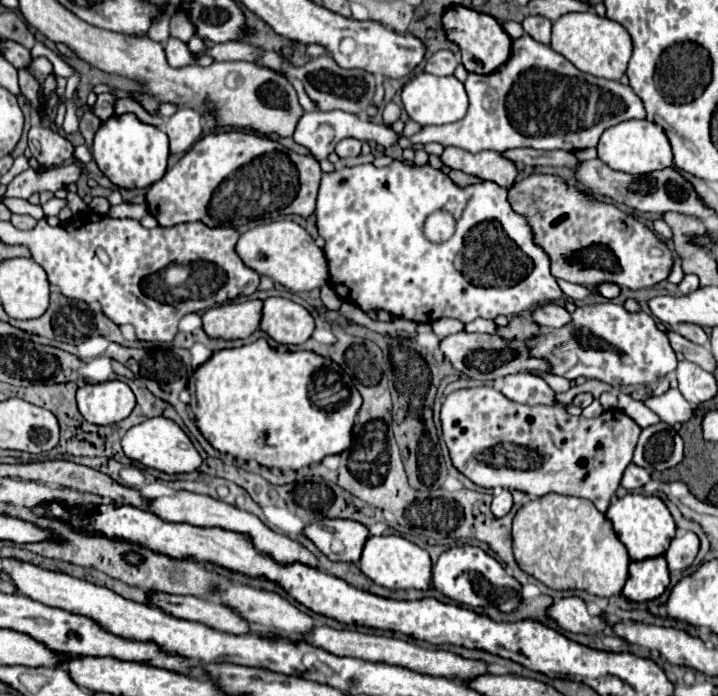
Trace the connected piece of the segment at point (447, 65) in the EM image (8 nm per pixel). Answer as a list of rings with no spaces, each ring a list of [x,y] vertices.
[[[438,50],[436,54],[432,54],[426,60],[424,72],[434,74],[434,76],[450,76],[450,74],[454,74],[454,68],[456,68],[454,54],[450,50]]]

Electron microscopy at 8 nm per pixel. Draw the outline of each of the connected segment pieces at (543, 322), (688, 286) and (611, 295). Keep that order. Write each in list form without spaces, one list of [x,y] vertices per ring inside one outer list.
[[[544,304],[532,312],[532,322],[540,328],[560,328],[568,324],[570,314],[558,304]]]
[[[686,274],[684,278],[682,278],[682,282],[678,284],[678,290],[682,292],[682,294],[690,294],[690,292],[694,292],[698,288],[698,276],[696,274]]]
[[[600,282],[600,284],[594,286],[594,292],[604,296],[604,298],[608,298],[608,300],[614,300],[620,294],[620,290],[622,288],[616,282]]]

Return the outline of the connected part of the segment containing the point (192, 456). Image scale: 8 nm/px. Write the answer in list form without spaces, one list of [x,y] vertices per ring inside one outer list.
[[[164,416],[148,418],[148,420],[140,422],[138,426],[132,426],[122,438],[122,448],[130,460],[140,462],[146,468],[156,468],[156,470],[162,470],[168,474],[194,472],[202,464],[202,458],[200,458],[198,450],[194,448],[194,444],[190,442],[190,438],[186,436],[186,432],[176,422],[172,422]]]

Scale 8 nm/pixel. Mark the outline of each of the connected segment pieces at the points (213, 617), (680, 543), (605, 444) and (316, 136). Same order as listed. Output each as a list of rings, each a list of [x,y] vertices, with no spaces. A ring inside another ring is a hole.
[[[148,592],[148,598],[152,606],[180,620],[200,622],[228,634],[246,634],[250,630],[244,618],[216,600],[204,600],[198,596],[172,596],[164,592]]]
[[[682,532],[678,534],[668,552],[664,554],[666,562],[668,562],[668,568],[670,570],[686,570],[692,566],[696,554],[698,554],[698,548],[700,548],[700,540],[694,532]]]
[[[478,386],[478,388],[460,388],[460,390],[454,390],[450,392],[444,402],[442,402],[442,410],[440,410],[440,422],[442,422],[442,438],[450,450],[450,458],[452,458],[452,464],[458,472],[462,472],[466,478],[470,478],[476,486],[482,486],[482,488],[512,488],[512,490],[520,490],[520,492],[526,492],[526,494],[534,494],[534,496],[544,496],[544,494],[564,494],[564,496],[578,496],[578,498],[586,498],[590,500],[600,512],[606,512],[608,510],[608,504],[612,500],[612,496],[616,494],[618,486],[620,486],[620,480],[622,480],[622,474],[626,470],[626,466],[632,462],[632,452],[636,448],[636,442],[638,442],[638,436],[642,432],[642,428],[630,418],[626,416],[622,410],[606,410],[602,416],[594,418],[594,420],[588,420],[584,416],[570,416],[566,410],[564,410],[564,404],[558,404],[558,406],[526,406],[526,404],[516,404],[512,400],[508,400],[502,392],[498,392],[496,388],[492,386]]]
[[[314,110],[314,112],[306,112],[302,118],[300,118],[300,124],[294,132],[294,140],[306,148],[312,150],[314,158],[320,162],[324,160],[330,152],[334,152],[334,146],[344,140],[344,138],[356,138],[360,142],[376,142],[384,148],[388,146],[396,146],[398,140],[400,140],[402,134],[396,134],[392,128],[386,128],[386,126],[378,126],[374,122],[362,122],[358,120],[358,116],[354,114],[348,114],[348,112],[340,112],[340,110],[332,110],[332,112],[320,112],[320,110]]]

